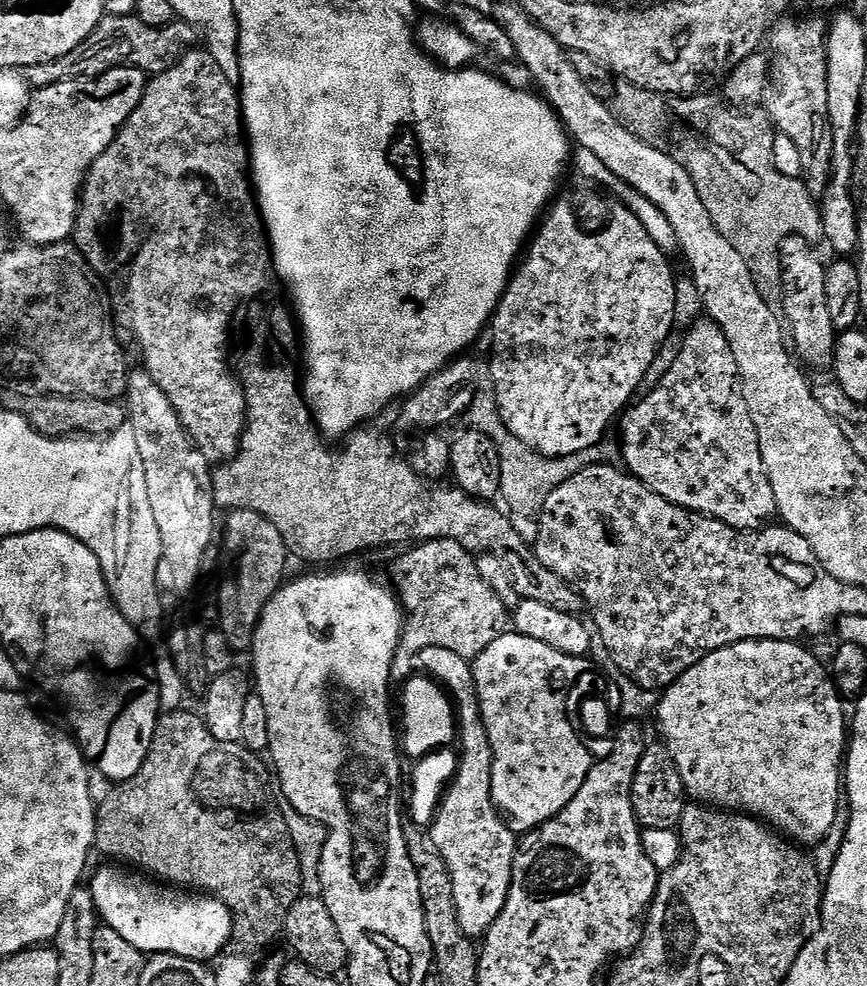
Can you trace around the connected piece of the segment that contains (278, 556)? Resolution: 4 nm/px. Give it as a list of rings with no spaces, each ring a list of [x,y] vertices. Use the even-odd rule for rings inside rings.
[[[233,509],[227,516],[226,534],[224,536],[224,578],[220,594],[216,596],[220,615],[218,622],[231,643],[233,651],[247,651],[249,637],[244,630],[255,631],[256,624],[264,612],[265,606],[272,600],[286,575],[286,560],[290,558],[282,534],[274,524],[253,511]]]

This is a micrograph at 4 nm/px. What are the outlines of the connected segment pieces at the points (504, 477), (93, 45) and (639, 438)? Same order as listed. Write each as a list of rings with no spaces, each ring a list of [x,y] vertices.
[[[488,370],[477,371],[476,393],[474,402],[470,402],[466,413],[466,424],[467,427],[486,434],[486,438],[490,438],[490,442],[496,447],[500,463],[500,496],[508,503],[507,511],[517,516],[539,517],[544,510],[546,498],[554,494],[554,490],[558,490],[562,482],[574,478],[574,474],[578,474],[583,468],[589,468],[591,464],[612,462],[618,456],[617,449],[612,449],[608,442],[601,442],[595,448],[573,456],[543,456],[542,453],[535,452],[530,446],[514,438],[514,434],[510,434],[508,427],[502,422],[496,387],[492,381],[492,373]]]
[[[135,14],[131,16],[105,15],[100,25],[82,42],[75,52],[38,66],[23,69],[24,81],[29,89],[54,86],[58,82],[71,80],[93,80],[95,76],[106,74],[111,68],[141,68],[143,72],[155,74],[170,70],[180,57],[193,51],[198,44],[198,29],[195,24],[177,22],[165,28],[146,26]]]
[[[701,318],[697,320],[691,328],[683,333],[683,336],[682,354],[678,354],[678,362],[674,362],[674,366],[670,366],[670,374],[666,374],[666,378],[662,378],[662,382],[652,392],[644,392],[623,413],[622,419],[619,421],[619,424],[621,423],[621,445],[619,444],[619,447],[622,449],[622,460],[624,456],[625,465],[623,464],[623,467],[636,479],[641,480],[647,488],[654,490],[654,494],[666,498],[666,502],[677,504],[691,512],[714,518],[718,522],[722,522],[731,528],[736,528],[740,532],[759,530],[771,521],[768,520],[771,516],[775,517],[777,515],[777,511],[776,503],[774,502],[774,489],[770,487],[770,478],[764,472],[762,450],[758,442],[758,430],[754,426],[754,418],[750,418],[750,410],[746,406],[746,398],[742,394],[738,362],[734,362],[734,354],[730,354],[730,342],[726,342],[726,334],[722,334],[720,327],[710,319]]]

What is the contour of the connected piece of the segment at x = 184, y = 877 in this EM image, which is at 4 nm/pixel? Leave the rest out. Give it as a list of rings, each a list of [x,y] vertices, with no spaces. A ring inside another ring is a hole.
[[[177,710],[164,712],[156,721],[152,749],[138,774],[134,778],[117,783],[116,788],[103,801],[99,801],[96,809],[96,843],[94,845],[97,853],[109,856],[109,861],[119,862],[121,865],[132,864],[141,873],[152,878],[159,878],[172,886],[179,886],[184,890],[199,890],[201,893],[215,896],[232,911],[232,930],[237,941],[241,940],[248,948],[264,948],[272,944],[276,939],[281,939],[286,914],[290,914],[290,906],[294,906],[296,900],[310,898],[311,892],[316,892],[316,878],[320,875],[320,867],[316,864],[316,856],[322,858],[320,848],[320,829],[324,826],[314,820],[307,820],[294,806],[290,806],[286,794],[282,790],[279,779],[270,771],[269,765],[263,764],[261,757],[244,747],[243,743],[227,744],[218,742],[214,734],[210,734],[208,725],[204,722],[203,715],[192,712]]]

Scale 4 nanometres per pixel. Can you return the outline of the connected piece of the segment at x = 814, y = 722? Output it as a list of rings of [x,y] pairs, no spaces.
[[[747,640],[746,642],[731,644],[722,650],[714,650],[714,654],[702,658],[702,662],[698,662],[696,666],[692,666],[690,670],[686,670],[686,674],[682,674],[682,678],[678,678],[668,688],[663,689],[662,695],[659,697],[658,717],[660,716],[660,728],[664,731],[664,737],[662,737],[663,743],[666,745],[668,753],[672,755],[674,762],[678,766],[678,774],[682,774],[685,793],[687,793],[693,801],[699,802],[705,806],[711,806],[717,810],[751,816],[771,826],[775,831],[783,834],[789,841],[795,842],[797,845],[815,846],[826,838],[826,834],[830,833],[830,826],[834,825],[835,814],[838,812],[839,800],[842,795],[842,765],[846,760],[846,745],[850,740],[850,728],[846,723],[846,716],[844,720],[845,701],[836,688],[836,683],[832,680],[829,669],[825,667],[825,665],[823,668],[823,666],[820,665],[819,658],[816,657],[814,653],[807,652],[807,650],[803,648],[804,646],[803,643],[795,640]]]

